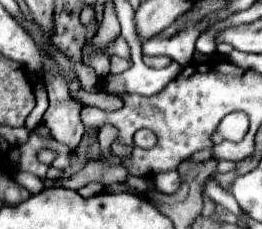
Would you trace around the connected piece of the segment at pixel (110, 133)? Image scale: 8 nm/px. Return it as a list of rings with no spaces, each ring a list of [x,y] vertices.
[[[104,125],[104,127],[100,127],[98,139],[100,139],[102,155],[108,155],[108,153],[110,153],[110,145],[112,145],[114,139],[116,139],[116,129],[114,129],[112,125]]]

